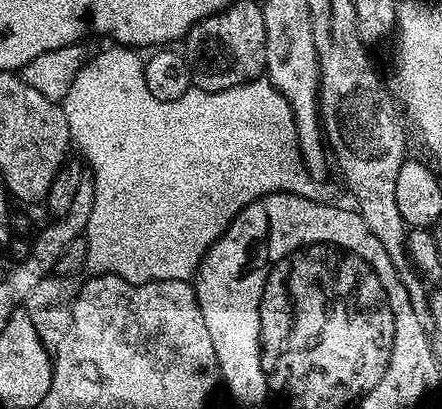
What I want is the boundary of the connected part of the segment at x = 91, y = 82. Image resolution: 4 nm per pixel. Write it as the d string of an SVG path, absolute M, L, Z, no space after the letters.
M109 44L82 66L75 76L67 96L63 100L63 109L67 116L67 128L72 145L81 149L80 157L93 171L91 177L96 184L95 208L91 208L91 220L87 220L87 228L83 235L85 242L85 266L90 275L114 274L128 282L158 282L159 280L189 280L196 275L206 250L214 246L223 236L229 223L247 208L247 204L256 198L268 194L302 194L304 198L316 199L317 186L313 183L314 175L305 167L305 161L299 148L299 136L295 132L295 116L291 112L291 104L267 80L258 80L239 84L235 88L227 88L219 92L191 88L179 96L179 100L159 100L151 96L151 88L147 88L145 79L145 62L136 49L128 46Z

